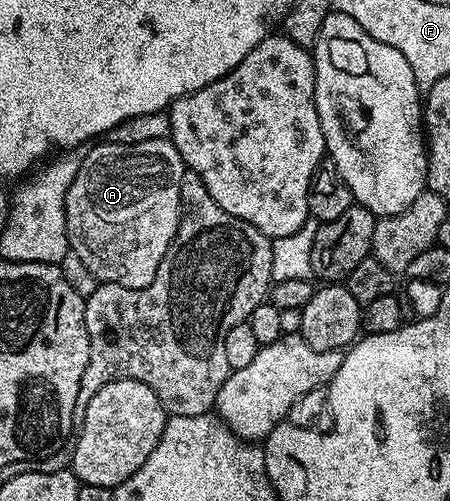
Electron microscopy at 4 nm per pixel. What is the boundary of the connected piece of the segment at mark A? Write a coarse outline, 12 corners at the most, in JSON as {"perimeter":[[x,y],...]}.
{"perimeter":[[135,150],[75,172],[67,243],[146,290],[179,234],[185,165]]}

